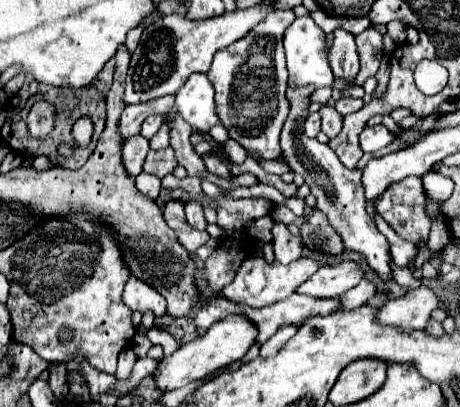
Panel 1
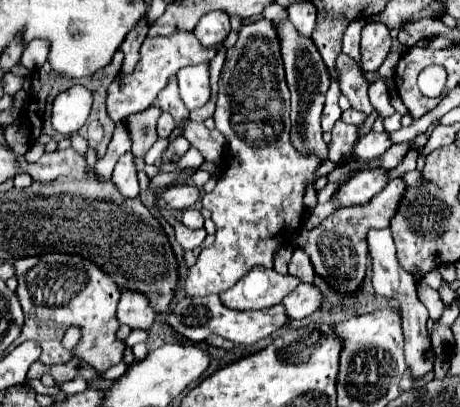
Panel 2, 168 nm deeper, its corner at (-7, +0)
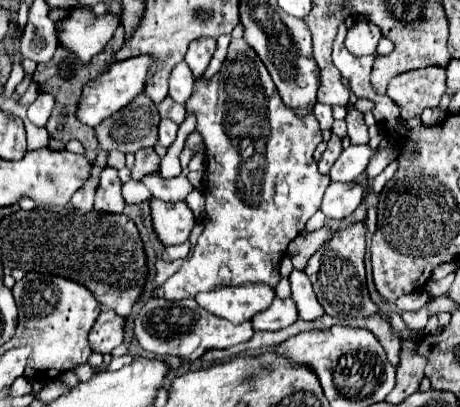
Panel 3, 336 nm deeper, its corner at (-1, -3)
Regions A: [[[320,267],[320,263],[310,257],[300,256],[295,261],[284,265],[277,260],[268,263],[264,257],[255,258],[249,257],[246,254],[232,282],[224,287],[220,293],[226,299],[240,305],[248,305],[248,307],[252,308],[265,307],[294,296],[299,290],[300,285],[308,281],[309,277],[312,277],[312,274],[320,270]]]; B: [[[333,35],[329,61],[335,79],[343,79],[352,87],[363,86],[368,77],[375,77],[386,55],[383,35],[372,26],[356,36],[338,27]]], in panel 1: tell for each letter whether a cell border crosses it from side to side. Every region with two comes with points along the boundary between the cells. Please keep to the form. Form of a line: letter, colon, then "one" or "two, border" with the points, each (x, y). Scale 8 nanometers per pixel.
A: one
B: two, border (356, 36), (358, 70), (355, 77), (348, 83)

